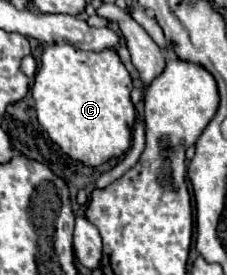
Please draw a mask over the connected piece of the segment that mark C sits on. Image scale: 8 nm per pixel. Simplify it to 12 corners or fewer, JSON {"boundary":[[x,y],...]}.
{"boundary":[[48,45],[32,83],[60,149],[102,165],[132,145],[116,51]]}

